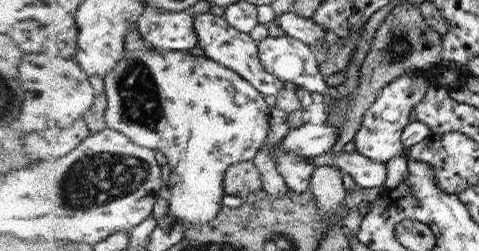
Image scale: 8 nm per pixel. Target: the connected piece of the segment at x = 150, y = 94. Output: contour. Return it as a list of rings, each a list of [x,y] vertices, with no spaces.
[[[149,43],[147,46],[142,50],[128,49],[120,64],[104,77],[108,101],[106,125],[128,135],[138,145],[156,149],[168,157],[172,170],[168,192],[170,213],[184,220],[187,229],[194,224],[208,224],[219,217],[225,206],[227,172],[234,165],[259,157],[262,147],[270,149],[271,157],[290,188],[302,192],[311,186],[317,169],[315,163],[311,163],[310,157],[283,151],[279,140],[270,139],[271,107],[265,93],[251,81],[215,59],[194,56],[188,50],[166,50]]]

